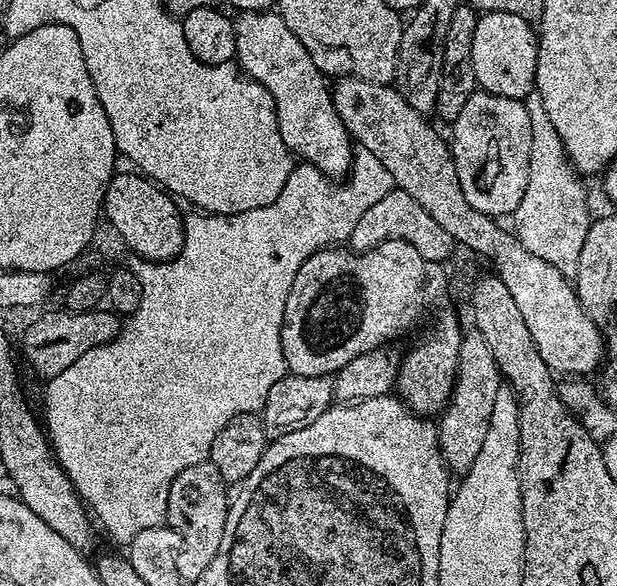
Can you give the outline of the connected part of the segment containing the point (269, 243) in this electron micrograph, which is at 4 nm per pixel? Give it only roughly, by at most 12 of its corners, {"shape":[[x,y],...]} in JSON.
{"shape":[[358,147],[279,198],[193,210],[113,340],[46,383],[109,448],[56,453],[100,527],[287,374],[299,266],[394,186]]}

